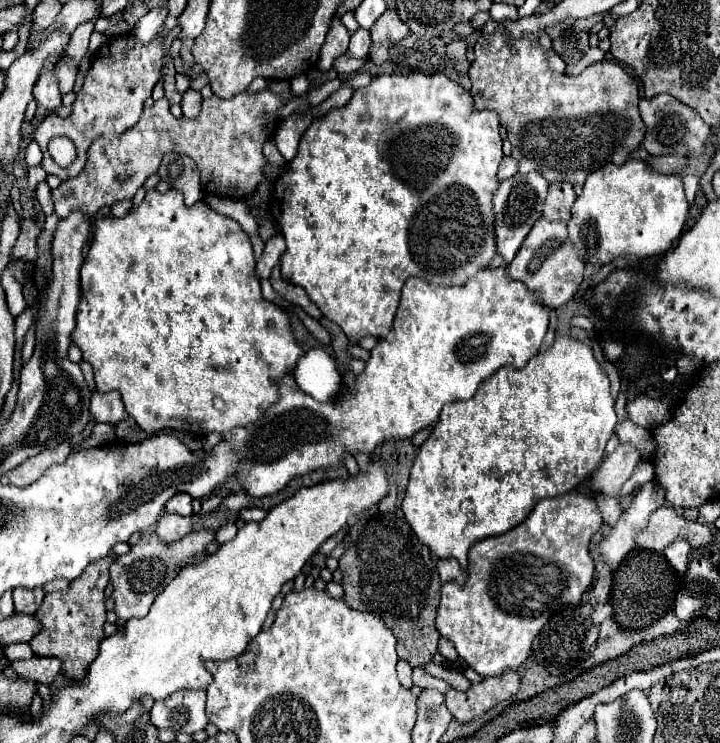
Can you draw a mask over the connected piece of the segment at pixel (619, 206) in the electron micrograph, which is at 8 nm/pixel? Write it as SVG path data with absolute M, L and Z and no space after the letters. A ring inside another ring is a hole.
M645 161L605 165L591 173L583 193L575 199L569 239L587 263L611 263L615 257L651 257L665 253L683 233L689 211L679 175L655 173Z

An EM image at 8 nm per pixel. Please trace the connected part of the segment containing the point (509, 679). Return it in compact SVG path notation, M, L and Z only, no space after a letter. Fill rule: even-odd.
M511 671L505 673L503 677L489 677L483 679L481 683L471 685L467 693L451 689L445 695L445 703L453 715L453 719L461 725L471 723L479 717L483 717L489 709L493 709L497 703L511 699L521 685L519 673Z

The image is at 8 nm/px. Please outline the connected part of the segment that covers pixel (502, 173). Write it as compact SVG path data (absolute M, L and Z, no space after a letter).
M503 157L501 165L499 165L499 181L509 179L517 173L517 161L513 157Z

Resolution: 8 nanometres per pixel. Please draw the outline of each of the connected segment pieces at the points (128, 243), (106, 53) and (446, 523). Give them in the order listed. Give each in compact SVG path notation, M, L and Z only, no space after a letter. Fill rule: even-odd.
M151 189L147 191L139 207L133 207L125 217L97 219L89 253L81 265L81 301L77 307L77 327L71 337L71 341L83 351L85 361L93 367L97 391L119 391L125 411L149 435L173 429L173 431L187 431L192 435L205 437L211 431L229 433L233 427L241 427L241 425L245 427L255 423L271 405L275 405L275 401L279 399L275 385L277 379L295 369L303 351L293 339L287 313L281 307L263 299L259 279L255 279L253 273L255 273L255 255L253 255L251 239L241 229L241 225L229 217L217 215L203 201L197 201L191 207L183 205L183 195L177 189L169 189L167 193L159 193Z
M127 33L127 35L119 35L115 39L107 39L107 43L99 47L99 51L93 57L91 69L87 71L85 83L73 103L73 113L67 119L61 119L57 115L47 115L45 121L33 133L37 145L43 151L41 167L45 169L47 175L57 175L63 181L75 177L77 173L83 171L85 161L87 161L87 149L95 137L119 135L119 133L131 129L139 121L139 117L143 113L145 99L151 97L155 83L161 79L163 55L165 55L165 49L163 49L161 35L155 37L155 41L151 41L151 45L139 45L131 37L131 33ZM57 135L67 135L77 147L77 159L69 167L59 167L47 153L47 143Z
M557 335L555 343L543 351L537 353L535 359L531 359L523 369L515 369L515 367L503 367L497 373L493 373L487 381L483 381L475 393L475 397L471 397L469 401L453 401L447 403L439 415L439 421L435 425L435 429L431 431L429 439L419 447L417 457L413 461L411 467L411 477L409 477L409 485L405 491L405 499L403 499L403 513L407 523L411 525L413 533L419 537L421 545L427 545L427 549L437 557L437 559L455 559L459 563L459 567L463 571L467 571L467 553L469 549L487 539L487 537L497 537L503 535L507 531L511 531L513 527L517 527L519 523L523 523L527 519L527 515L531 513L531 509L547 497L559 497L563 493L573 491L583 479L587 479L595 467L599 465L599 461L603 459L605 453L605 443L609 441L609 437L613 435L613 429L617 425L617 417L615 417L615 409L613 409L613 399L609 395L609 379L607 375L601 371L599 363L595 361L593 349L577 339L573 339L571 335Z

